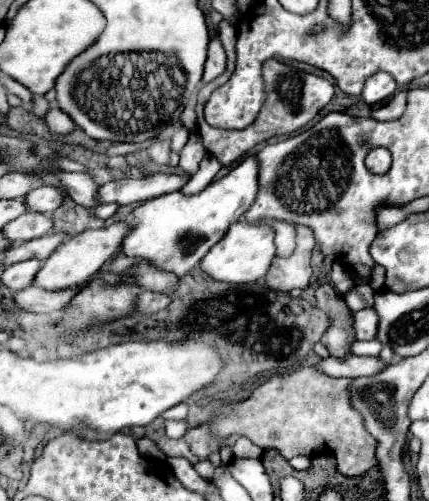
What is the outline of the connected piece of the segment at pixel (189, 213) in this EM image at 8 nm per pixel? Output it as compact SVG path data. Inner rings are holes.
M247 156L229 174L211 182L199 194L171 192L143 202L127 218L129 232L125 234L119 252L149 260L149 264L157 264L157 268L183 278L199 264L209 248L225 236L229 226L251 208L259 188L257 176L257 156Z

